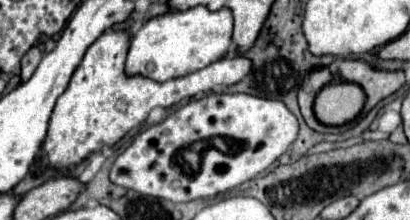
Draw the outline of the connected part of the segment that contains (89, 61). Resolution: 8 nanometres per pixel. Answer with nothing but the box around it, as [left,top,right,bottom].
[42,31,250,169]

